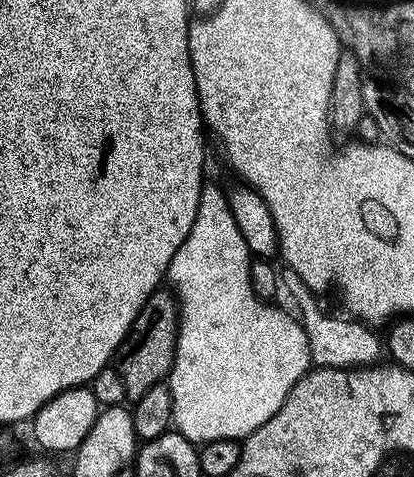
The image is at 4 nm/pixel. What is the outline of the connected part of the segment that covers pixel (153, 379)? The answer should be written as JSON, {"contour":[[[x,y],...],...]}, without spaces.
{"contour":[[[160,287],[147,296],[137,319],[133,319],[127,338],[119,344],[117,368],[121,375],[121,383],[125,383],[125,395],[128,402],[133,403],[141,399],[141,395],[145,395],[149,387],[168,380],[171,364],[175,361],[175,340],[178,337],[177,302],[166,288]]]}

